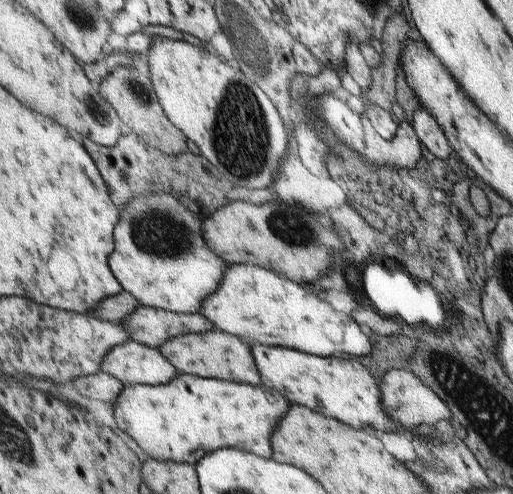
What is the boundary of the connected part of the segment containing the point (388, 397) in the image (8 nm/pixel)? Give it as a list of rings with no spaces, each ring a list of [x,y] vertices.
[[[410,369],[386,370],[380,381],[381,399],[383,409],[386,413],[398,422],[400,426],[407,427],[408,430],[416,430],[424,426],[427,430],[436,427],[438,421],[450,419],[450,411],[446,403],[426,385],[421,382]]]

